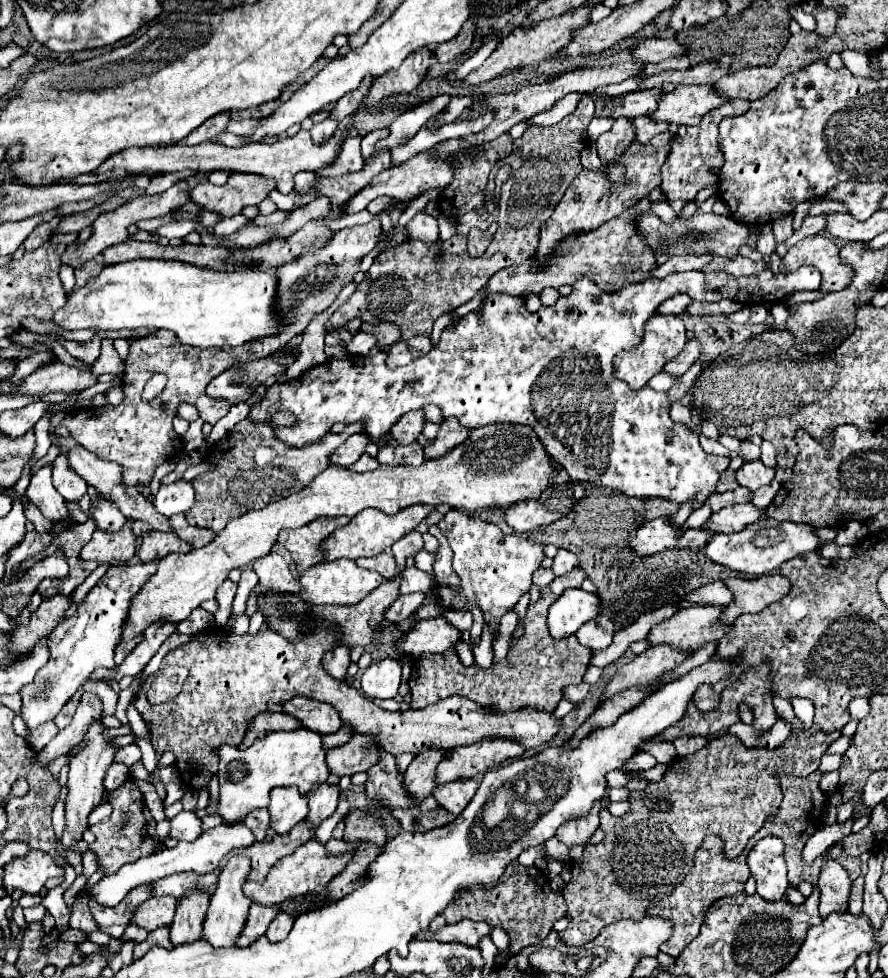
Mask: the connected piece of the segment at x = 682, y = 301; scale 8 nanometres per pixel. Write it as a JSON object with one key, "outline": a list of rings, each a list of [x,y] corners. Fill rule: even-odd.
{"outline":[[[680,293],[672,299],[666,299],[666,303],[658,309],[658,313],[662,313],[662,315],[682,315],[682,313],[686,313],[686,307],[690,303],[692,303],[692,299],[684,293]]]}

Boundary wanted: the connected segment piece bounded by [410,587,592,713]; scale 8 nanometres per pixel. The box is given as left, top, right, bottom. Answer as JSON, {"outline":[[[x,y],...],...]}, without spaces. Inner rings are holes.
{"outline":[[[544,587],[542,597],[528,605],[524,635],[514,643],[514,649],[508,653],[508,657],[502,663],[492,665],[492,669],[482,671],[464,667],[456,655],[456,647],[446,653],[422,655],[418,663],[414,663],[410,675],[410,707],[422,709],[438,703],[440,699],[448,699],[448,695],[464,695],[476,703],[482,703],[494,713],[508,713],[524,707],[548,713],[554,711],[562,699],[562,687],[580,683],[592,657],[592,649],[582,647],[574,635],[568,639],[552,639],[546,625],[546,613],[554,601],[556,595],[552,595],[550,587]]]}

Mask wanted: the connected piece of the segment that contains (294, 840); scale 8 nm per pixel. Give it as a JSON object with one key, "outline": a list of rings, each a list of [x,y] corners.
{"outline":[[[302,821],[288,835],[276,835],[274,839],[268,839],[264,843],[254,843],[252,845],[252,851],[246,851],[246,855],[252,861],[252,871],[250,871],[250,877],[248,879],[250,881],[252,879],[254,881],[264,881],[266,875],[268,875],[268,871],[270,871],[270,867],[278,859],[294,853],[300,845],[304,845],[312,837],[314,837],[314,833]]]}

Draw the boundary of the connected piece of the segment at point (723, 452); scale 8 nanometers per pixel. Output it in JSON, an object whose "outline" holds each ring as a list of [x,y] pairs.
{"outline":[[[706,436],[699,437],[700,445],[708,454],[718,455],[718,456],[730,456],[731,452],[725,447],[722,447],[720,443],[712,440]]]}

